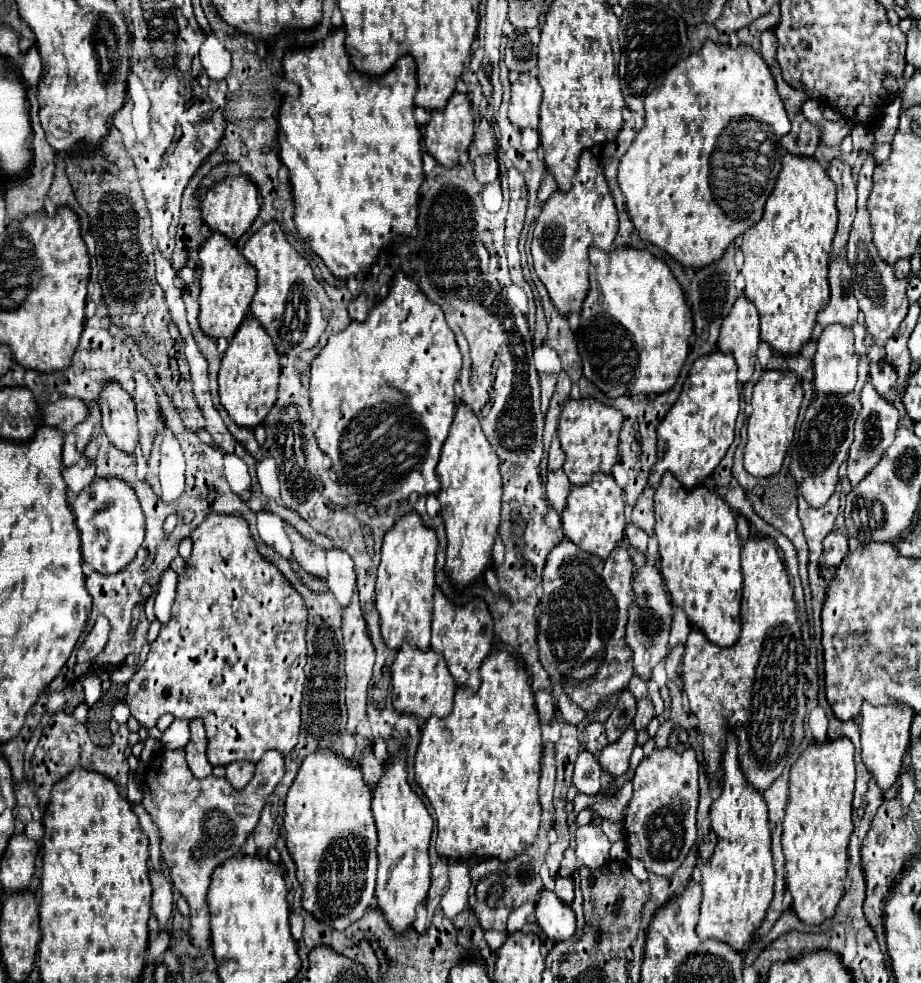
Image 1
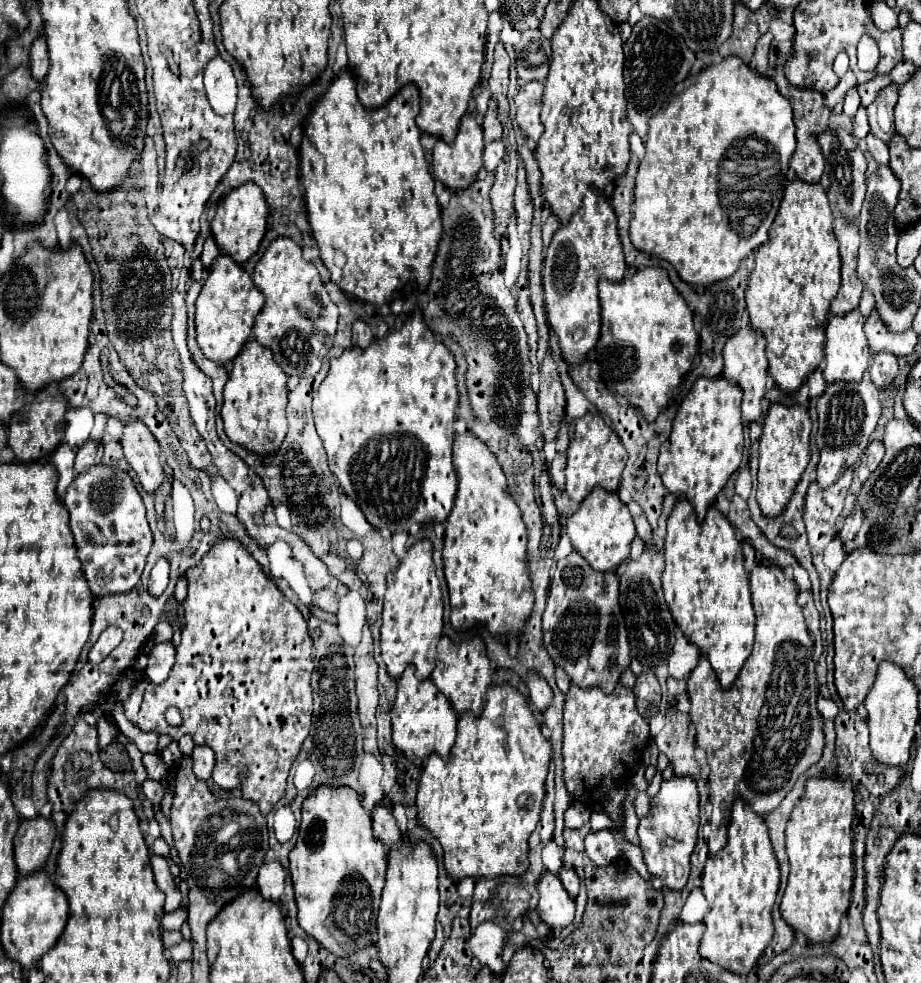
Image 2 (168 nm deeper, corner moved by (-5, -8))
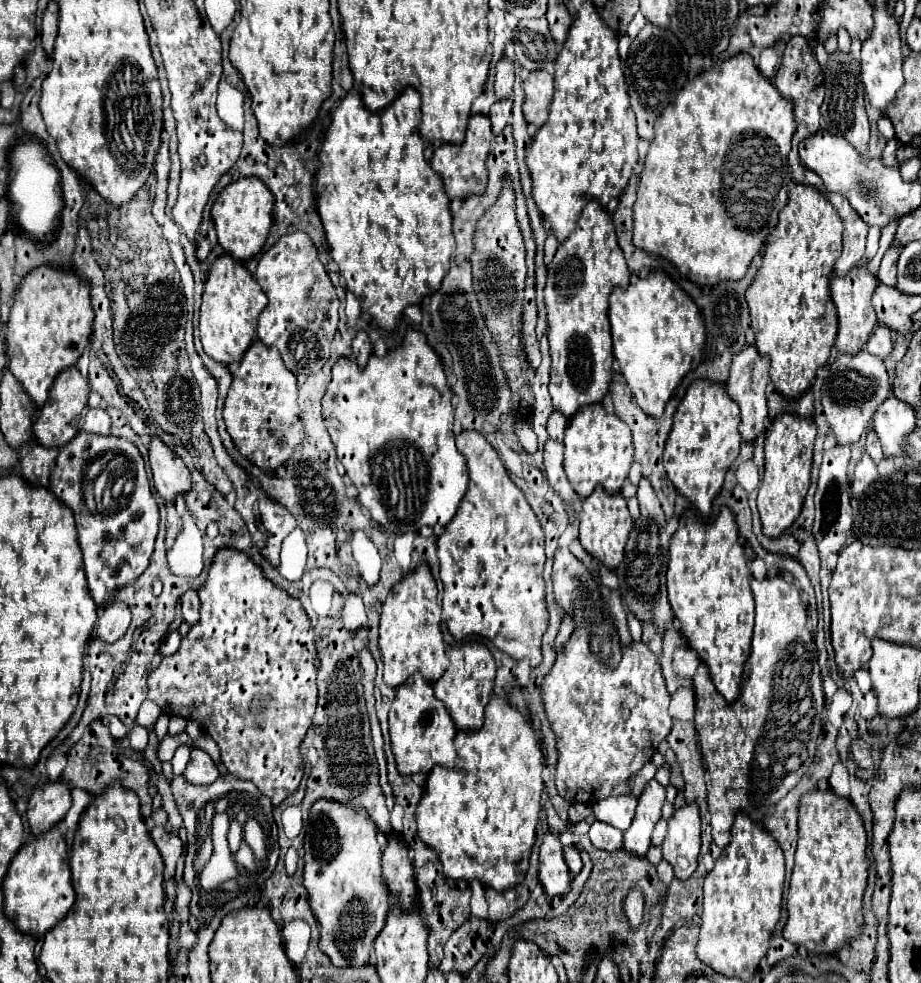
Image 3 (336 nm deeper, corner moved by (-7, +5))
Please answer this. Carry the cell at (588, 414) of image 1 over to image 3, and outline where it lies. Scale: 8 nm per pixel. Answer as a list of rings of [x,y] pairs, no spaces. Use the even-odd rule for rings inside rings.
[[[601,403],[585,405],[571,417],[569,427],[565,429],[563,467],[579,499],[589,497],[597,485],[601,485],[611,495],[619,493],[623,481],[629,475],[631,461],[633,461],[633,445],[629,427],[617,415],[607,413]]]

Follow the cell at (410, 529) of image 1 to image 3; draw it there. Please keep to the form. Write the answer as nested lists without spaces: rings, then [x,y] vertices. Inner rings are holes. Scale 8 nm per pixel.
[[[421,563],[413,573],[405,575],[387,595],[379,621],[379,649],[385,665],[383,681],[393,689],[409,683],[413,673],[421,673],[429,683],[435,683],[445,673],[447,659],[441,639],[441,605],[427,563]]]

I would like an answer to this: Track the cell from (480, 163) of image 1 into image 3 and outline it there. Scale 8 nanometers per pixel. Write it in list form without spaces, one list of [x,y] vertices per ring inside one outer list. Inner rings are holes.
[[[511,97],[509,99],[497,99],[493,105],[491,105],[491,113],[489,113],[489,119],[491,119],[491,125],[493,125],[493,133],[499,135],[503,131],[503,127],[507,125],[509,117],[511,117]]]

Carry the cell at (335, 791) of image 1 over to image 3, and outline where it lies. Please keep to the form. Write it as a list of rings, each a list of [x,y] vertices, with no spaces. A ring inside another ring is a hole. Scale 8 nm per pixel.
[[[327,799],[313,803],[309,811],[309,823],[305,825],[303,883],[309,891],[309,905],[321,927],[319,949],[335,963],[335,967],[367,965],[373,939],[381,933],[381,927],[385,927],[385,915],[389,913],[391,897],[387,887],[381,883],[381,847],[377,841],[377,827],[373,827],[373,821],[365,811]]]

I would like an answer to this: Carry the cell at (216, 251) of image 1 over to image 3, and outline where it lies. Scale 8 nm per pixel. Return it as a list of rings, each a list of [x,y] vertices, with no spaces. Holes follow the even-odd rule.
[[[221,255],[217,261],[213,261],[203,291],[201,319],[199,319],[203,351],[213,361],[223,365],[239,363],[245,349],[249,349],[249,345],[253,343],[257,317],[265,309],[265,305],[267,305],[267,295],[261,291],[251,273],[243,267],[243,263],[235,261],[231,255]]]

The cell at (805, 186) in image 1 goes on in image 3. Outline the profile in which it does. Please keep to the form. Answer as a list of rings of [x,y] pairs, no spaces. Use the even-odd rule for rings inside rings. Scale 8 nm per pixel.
[[[795,185],[795,189],[789,193],[787,205],[779,215],[777,227],[767,239],[763,265],[747,291],[751,327],[757,337],[755,347],[761,355],[771,359],[771,381],[775,391],[787,399],[799,399],[809,389],[817,369],[827,363],[837,337],[837,309],[833,307],[833,299],[829,295],[829,279],[835,259],[841,255],[841,233],[843,223],[835,207],[825,201],[825,197],[811,185]]]

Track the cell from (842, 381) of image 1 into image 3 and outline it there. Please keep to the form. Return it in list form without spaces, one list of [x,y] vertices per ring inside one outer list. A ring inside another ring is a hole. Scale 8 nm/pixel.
[[[863,257],[861,263],[857,267],[853,267],[853,271],[849,271],[849,275],[831,277],[831,295],[833,295],[833,303],[837,307],[837,313],[839,313],[839,333],[835,339],[835,349],[839,353],[853,355],[853,353],[865,349],[865,343],[877,325],[877,315],[873,311],[871,297],[881,281],[879,281],[877,273],[867,269],[867,263],[869,263],[869,259]]]

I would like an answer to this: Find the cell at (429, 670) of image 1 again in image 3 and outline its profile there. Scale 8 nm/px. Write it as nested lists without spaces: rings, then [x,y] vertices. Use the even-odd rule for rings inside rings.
[[[415,673],[411,677],[411,683],[413,685],[401,685],[395,693],[395,701],[391,705],[391,711],[389,711],[389,735],[391,735],[391,749],[393,749],[393,755],[395,755],[395,761],[397,761],[397,771],[405,777],[411,777],[411,775],[429,775],[433,771],[433,767],[441,765],[441,767],[453,767],[455,765],[455,745],[453,745],[453,739],[455,739],[455,733],[457,729],[453,727],[453,721],[449,719],[449,713],[445,711],[445,705],[441,705],[441,701],[435,699],[433,695],[433,687],[431,683],[427,683],[419,673]]]

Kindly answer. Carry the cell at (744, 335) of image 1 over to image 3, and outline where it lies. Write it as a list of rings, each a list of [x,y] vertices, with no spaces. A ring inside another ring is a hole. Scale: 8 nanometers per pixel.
[[[745,345],[741,353],[735,355],[733,365],[731,365],[731,375],[727,381],[727,393],[731,399],[739,405],[741,409],[741,425],[739,433],[741,439],[747,443],[753,443],[765,429],[765,419],[767,419],[767,383],[769,383],[769,359],[761,357],[755,349],[755,345]]]

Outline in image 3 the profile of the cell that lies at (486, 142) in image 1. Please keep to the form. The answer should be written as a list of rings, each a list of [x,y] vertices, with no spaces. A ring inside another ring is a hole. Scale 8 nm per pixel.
[[[503,55],[497,63],[497,73],[495,73],[495,93],[497,97],[507,97],[511,95],[513,89],[513,81],[515,81],[515,71],[513,71],[513,61]]]

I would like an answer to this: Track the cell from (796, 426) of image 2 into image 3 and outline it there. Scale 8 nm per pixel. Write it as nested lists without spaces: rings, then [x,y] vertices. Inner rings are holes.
[[[779,415],[765,439],[765,477],[757,495],[757,507],[761,515],[763,533],[767,537],[783,535],[797,519],[803,507],[803,499],[811,485],[811,463],[815,445],[815,425],[803,417]]]

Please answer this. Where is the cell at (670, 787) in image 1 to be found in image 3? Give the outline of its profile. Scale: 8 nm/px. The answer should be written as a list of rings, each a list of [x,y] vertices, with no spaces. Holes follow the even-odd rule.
[[[687,803],[685,807],[677,809],[675,815],[669,819],[669,833],[661,849],[663,849],[663,859],[667,859],[673,865],[677,879],[685,881],[693,875],[693,871],[697,869],[697,855],[701,849],[701,821],[695,803]]]

